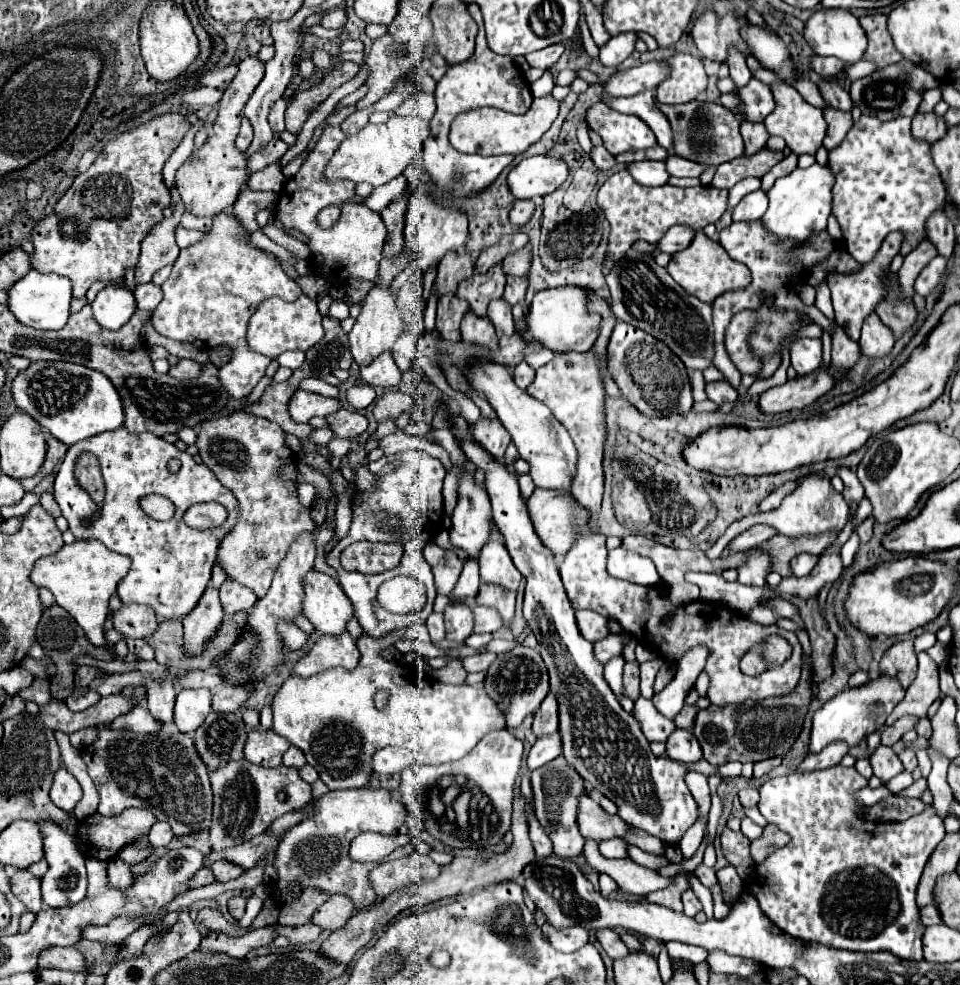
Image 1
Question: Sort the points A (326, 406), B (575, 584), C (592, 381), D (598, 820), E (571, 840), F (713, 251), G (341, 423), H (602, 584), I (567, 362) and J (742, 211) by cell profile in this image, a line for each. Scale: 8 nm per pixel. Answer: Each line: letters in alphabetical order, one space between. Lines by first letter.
A
B H
C I
D
E
F
G
J

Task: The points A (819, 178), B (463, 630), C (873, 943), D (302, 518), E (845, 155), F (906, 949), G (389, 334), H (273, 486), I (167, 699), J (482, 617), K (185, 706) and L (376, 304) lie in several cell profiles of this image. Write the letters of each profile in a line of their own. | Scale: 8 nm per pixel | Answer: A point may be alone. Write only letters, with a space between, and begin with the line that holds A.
A
B
C F
D H
E
G L
I
J
K

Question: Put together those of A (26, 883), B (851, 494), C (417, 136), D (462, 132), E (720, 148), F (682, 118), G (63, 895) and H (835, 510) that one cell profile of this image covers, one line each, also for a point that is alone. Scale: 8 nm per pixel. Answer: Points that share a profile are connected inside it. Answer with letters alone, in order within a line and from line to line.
A
B
C
D
E F
G
H

